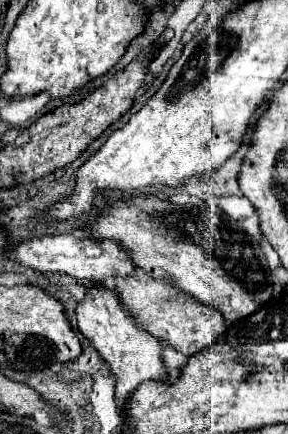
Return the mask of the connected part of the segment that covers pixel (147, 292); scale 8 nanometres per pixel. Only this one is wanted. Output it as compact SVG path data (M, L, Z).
M135 275L115 277L115 289L119 291L123 305L131 309L131 315L135 315L147 333L181 351L185 357L205 351L209 345L223 341L227 335L227 325L219 311L205 309L195 297L177 289L177 285L173 285L167 277L151 277L147 281L137 279Z

